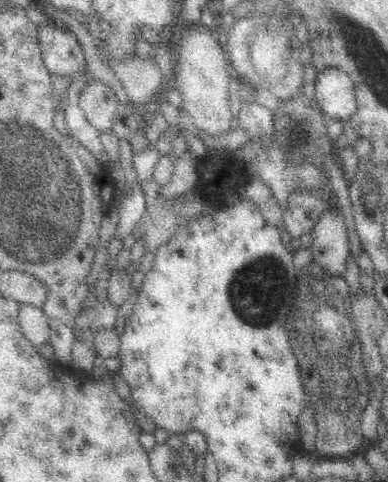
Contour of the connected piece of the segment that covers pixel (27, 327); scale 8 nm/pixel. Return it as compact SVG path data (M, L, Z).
M27 303L20 304L18 324L26 338L35 347L47 347L50 339L50 325L42 307Z

